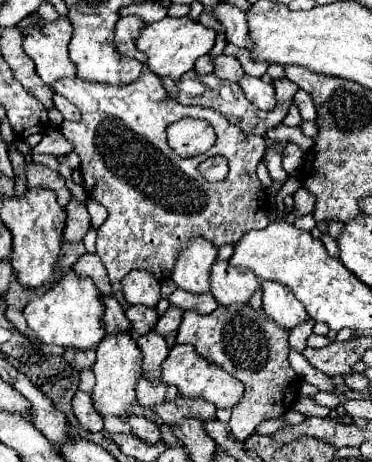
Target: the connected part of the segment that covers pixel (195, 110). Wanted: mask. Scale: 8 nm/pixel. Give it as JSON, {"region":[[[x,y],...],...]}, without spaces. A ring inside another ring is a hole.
{"region":[[[144,71],[134,83],[120,87],[72,77],[58,81],[58,85],[52,89],[74,103],[82,113],[78,123],[62,123],[60,131],[68,141],[74,143],[74,153],[78,153],[82,159],[80,169],[84,175],[86,193],[108,209],[108,219],[98,229],[98,257],[102,259],[112,285],[120,283],[122,277],[132,269],[150,271],[158,281],[168,279],[180,249],[196,235],[212,241],[216,247],[222,247],[226,243],[240,241],[240,237],[252,229],[264,229],[268,225],[266,191],[256,177],[256,167],[264,153],[264,139],[260,135],[244,135],[240,127],[232,125],[214,109],[178,105],[168,97],[160,77],[156,77],[152,71]],[[182,117],[200,117],[214,127],[216,143],[206,153],[184,159],[168,147],[166,127]],[[214,155],[224,155],[230,165],[228,177],[220,183],[208,183],[198,171],[198,165]]]}

